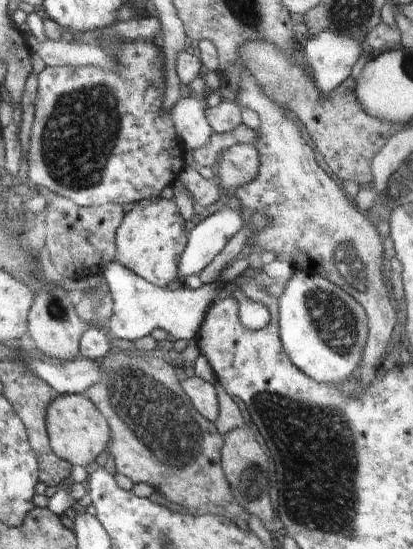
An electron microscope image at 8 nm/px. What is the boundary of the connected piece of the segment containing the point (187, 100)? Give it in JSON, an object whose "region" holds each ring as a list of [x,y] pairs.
{"region":[[[184,91],[170,110],[177,135],[191,149],[205,147],[213,137],[214,132],[205,118],[209,105],[207,97],[196,99],[191,97],[190,92]]]}

